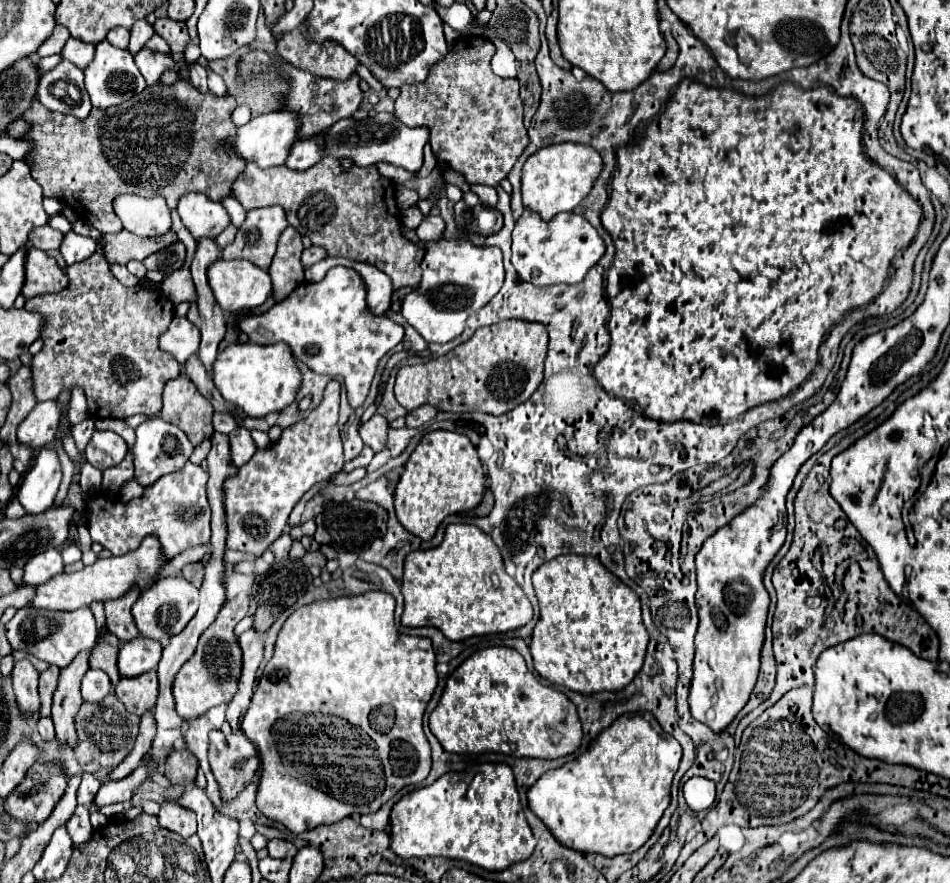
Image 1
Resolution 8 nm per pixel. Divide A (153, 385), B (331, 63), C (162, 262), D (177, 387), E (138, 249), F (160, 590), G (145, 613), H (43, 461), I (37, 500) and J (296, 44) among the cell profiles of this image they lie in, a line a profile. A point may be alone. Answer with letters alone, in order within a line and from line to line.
A
B J
C
D
E
F G
H I

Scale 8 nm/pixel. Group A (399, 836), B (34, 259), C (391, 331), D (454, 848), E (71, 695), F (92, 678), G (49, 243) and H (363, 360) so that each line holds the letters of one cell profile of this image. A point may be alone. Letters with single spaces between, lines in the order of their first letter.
A D
B
C H
E
F
G

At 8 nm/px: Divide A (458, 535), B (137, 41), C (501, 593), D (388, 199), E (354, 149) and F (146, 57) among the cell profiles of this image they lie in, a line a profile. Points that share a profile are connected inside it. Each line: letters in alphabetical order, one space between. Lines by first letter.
A C
B
D
E
F

